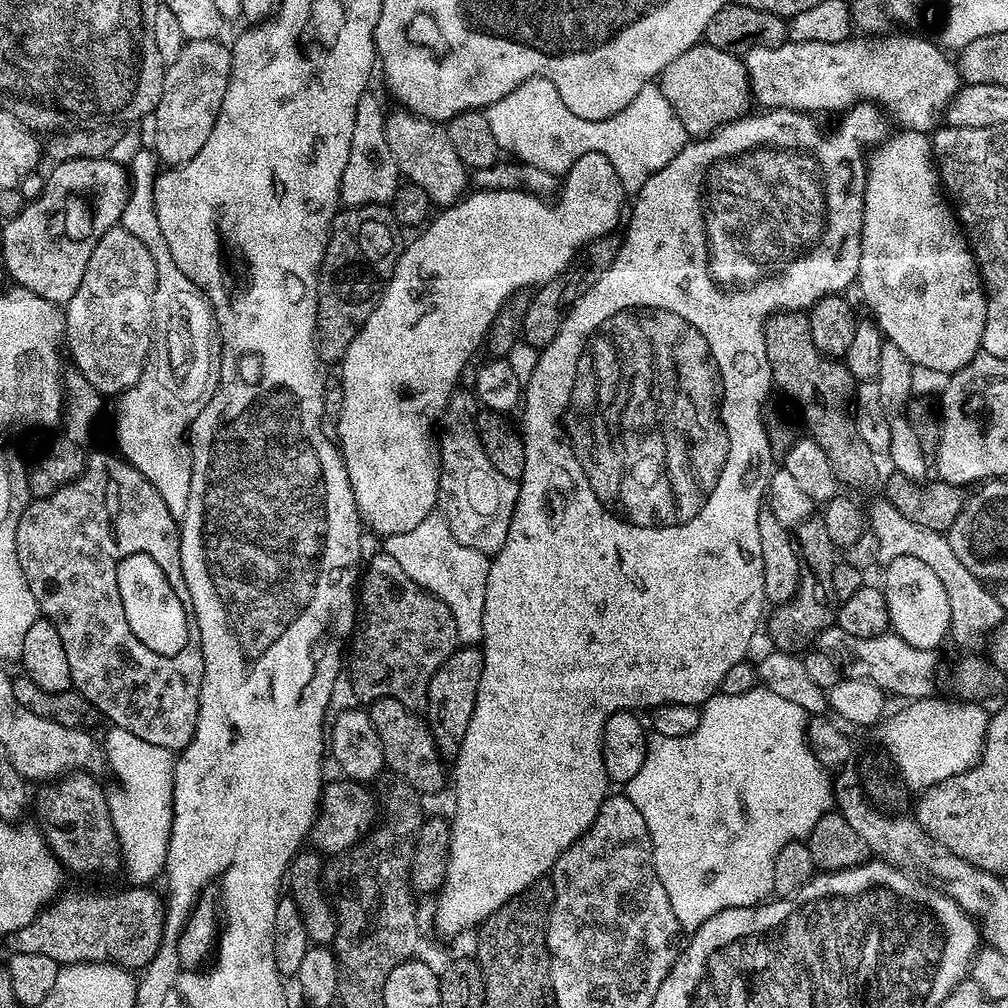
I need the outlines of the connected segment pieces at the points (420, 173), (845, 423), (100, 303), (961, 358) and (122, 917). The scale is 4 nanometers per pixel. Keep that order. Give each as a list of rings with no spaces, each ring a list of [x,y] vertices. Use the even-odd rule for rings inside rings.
[[[407,110],[389,111],[384,117],[386,126],[386,142],[396,159],[396,165],[401,177],[409,184],[422,186],[426,194],[431,198],[433,205],[447,206],[456,203],[470,188],[470,169],[458,158],[454,150],[454,142],[450,142],[450,134],[443,123],[428,120],[424,116],[413,116]]]
[[[785,310],[771,316],[764,327],[766,334],[766,350],[768,361],[772,367],[772,378],[777,389],[781,388],[796,404],[801,404],[800,412],[804,415],[804,424],[808,427],[807,435],[822,446],[830,466],[834,470],[837,481],[841,485],[853,484],[856,488],[864,488],[876,476],[877,453],[870,450],[870,446],[858,434],[856,418],[854,415],[854,393],[857,381],[853,380],[847,363],[839,359],[824,356],[815,346],[811,337],[810,322],[808,316],[800,310]]]
[[[123,226],[110,229],[94,246],[94,254],[90,254],[90,262],[86,262],[86,274],[82,274],[82,286],[78,286],[78,294],[70,298],[63,309],[64,340],[66,352],[72,355],[75,371],[80,372],[98,390],[101,397],[119,397],[142,374],[144,364],[148,361],[148,352],[152,349],[152,303],[156,289],[156,263],[150,250],[141,240],[134,238]]]
[[[911,130],[895,136],[879,145],[868,160],[858,289],[887,343],[898,346],[914,366],[951,374],[981,351],[988,298],[968,238],[942,187],[931,139],[923,132]]]
[[[128,886],[125,892],[114,892],[107,896],[104,892],[72,892],[69,896],[61,895],[59,898],[52,901],[43,912],[40,912],[30,922],[26,922],[26,926],[22,926],[22,930],[14,930],[6,938],[8,944],[7,951],[9,953],[17,952],[18,954],[43,954],[45,958],[54,958],[54,962],[58,962],[61,966],[66,964],[118,964],[121,968],[129,970],[143,970],[147,968],[149,962],[158,954],[158,950],[162,946],[162,938],[164,937],[164,910],[166,907],[165,901],[160,900],[152,893],[153,889],[148,886]]]

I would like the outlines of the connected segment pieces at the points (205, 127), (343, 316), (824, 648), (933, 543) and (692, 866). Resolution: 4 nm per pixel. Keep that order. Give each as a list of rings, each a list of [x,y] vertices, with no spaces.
[[[219,39],[188,40],[174,64],[165,67],[162,94],[154,113],[156,133],[151,141],[161,165],[190,162],[214,130],[232,77],[232,49],[220,43]]]
[[[367,204],[337,211],[328,232],[328,245],[318,269],[316,286],[316,354],[321,365],[336,366],[343,361],[350,342],[354,342],[358,330],[362,330],[366,318],[376,309],[402,251],[400,232],[401,225],[392,217],[391,207]]]
[[[838,626],[827,628],[825,632],[820,633],[818,637],[819,651],[825,652],[830,658],[834,658],[839,664],[841,673],[850,680],[869,680],[874,682],[886,694],[892,692],[896,696],[905,696],[905,701],[923,700],[933,695],[932,687],[936,684],[936,656],[937,653],[930,649],[918,649],[916,646],[910,646],[900,636],[897,636],[892,630],[883,632],[881,636],[874,638],[854,638],[854,634],[846,634]]]
[[[887,498],[879,499],[873,502],[872,512],[870,508],[870,530],[878,538],[879,563],[887,566],[896,558],[910,555],[921,562],[926,562],[926,565],[938,574],[938,579],[942,581],[950,600],[952,640],[956,639],[964,648],[972,648],[980,639],[983,641],[985,637],[1005,623],[1006,613],[990,591],[989,585],[979,580],[974,574],[970,574],[970,570],[966,570],[966,566],[958,562],[958,554],[954,554],[945,533],[926,530],[926,526],[918,526],[918,522],[910,522],[910,518],[894,510],[894,506]]]
[[[757,686],[742,695],[717,694],[700,708],[698,730],[686,734],[682,738],[666,738],[655,734],[648,737],[648,753],[646,762],[642,762],[642,770],[630,778],[626,785],[626,794],[634,806],[638,806],[638,814],[646,818],[646,830],[650,830],[652,839],[652,861],[656,867],[662,886],[666,886],[666,898],[670,898],[670,906],[674,910],[674,918],[678,918],[681,929],[691,934],[709,920],[714,914],[731,908],[750,908],[767,901],[773,895],[774,864],[779,851],[787,843],[803,841],[814,830],[818,818],[833,811],[833,777],[829,775],[818,758],[812,752],[806,731],[806,713],[801,706],[786,701],[779,694],[768,688]]]

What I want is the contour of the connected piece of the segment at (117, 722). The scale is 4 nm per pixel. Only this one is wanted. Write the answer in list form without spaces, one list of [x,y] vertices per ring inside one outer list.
[[[96,452],[87,457],[84,473],[80,475],[74,482],[70,482],[66,486],[62,486],[62,490],[58,490],[54,494],[50,494],[41,500],[33,499],[28,505],[28,509],[22,514],[22,518],[18,522],[18,530],[16,531],[16,549],[18,550],[18,566],[22,566],[22,574],[26,578],[26,586],[30,586],[30,594],[34,594],[34,602],[38,609],[39,615],[45,620],[49,620],[54,628],[58,630],[58,635],[62,640],[62,647],[66,650],[66,659],[70,666],[70,678],[72,679],[71,687],[80,695],[88,699],[89,705],[93,709],[96,708],[109,721],[109,725],[121,728],[122,730],[130,730],[130,734],[138,734],[138,738],[142,738],[142,742],[150,742],[154,746],[162,746],[169,750],[183,750],[185,746],[194,738],[194,730],[196,729],[196,719],[198,718],[198,710],[200,709],[200,691],[202,690],[202,678],[204,677],[204,663],[202,662],[202,642],[200,635],[188,636],[184,638],[184,644],[180,648],[180,652],[174,654],[166,654],[166,652],[158,652],[152,648],[152,652],[148,650],[148,644],[136,634],[136,630],[132,628],[130,620],[128,620],[128,612],[124,606],[122,598],[122,585],[118,580],[120,574],[120,562],[126,560],[130,556],[138,554],[138,556],[146,556],[148,560],[152,560],[156,566],[160,566],[162,562],[170,562],[174,558],[180,558],[180,550],[160,550],[160,548],[180,548],[180,546],[158,546],[154,542],[150,542],[150,548],[143,548],[140,552],[140,542],[138,538],[132,534],[132,540],[126,536],[126,546],[120,546],[120,550],[116,550],[110,532],[108,532],[108,512],[106,512],[106,500],[104,494],[108,494],[110,484],[120,484],[120,488],[134,492],[140,498],[140,506],[144,508],[144,514],[164,514],[166,510],[166,502],[162,502],[162,494],[158,494],[158,490],[154,490],[154,486],[144,477],[141,472],[128,463],[127,460],[119,455],[111,456],[108,452]]]

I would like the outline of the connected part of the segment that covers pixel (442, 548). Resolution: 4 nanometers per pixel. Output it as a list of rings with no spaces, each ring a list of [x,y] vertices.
[[[433,510],[426,518],[422,518],[422,522],[414,526],[414,530],[406,530],[406,534],[394,534],[387,537],[383,541],[382,548],[390,554],[390,558],[394,558],[394,562],[398,562],[398,566],[402,566],[402,570],[406,570],[406,574],[410,574],[410,578],[414,578],[414,582],[418,582],[418,586],[422,586],[430,594],[446,602],[446,606],[450,606],[450,614],[454,614],[456,639],[461,645],[476,646],[483,641],[482,610],[486,606],[489,557],[482,555],[478,550],[470,550],[470,546],[462,546],[462,542],[454,538],[446,518],[436,510]]]

